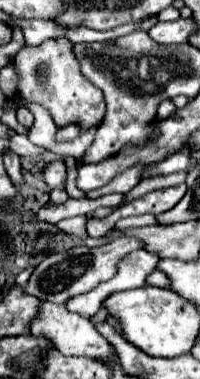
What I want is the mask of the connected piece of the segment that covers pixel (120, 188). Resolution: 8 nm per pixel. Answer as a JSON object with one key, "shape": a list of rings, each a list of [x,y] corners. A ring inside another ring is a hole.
{"shape":[[[134,166],[134,168],[126,170],[126,172],[122,172],[122,174],[120,174],[120,176],[116,176],[110,184],[106,184],[106,188],[100,188],[93,193],[87,192],[86,197],[89,199],[97,199],[106,194],[126,194],[126,192],[130,192],[130,190],[138,184],[140,170],[142,170],[142,166]]]}

